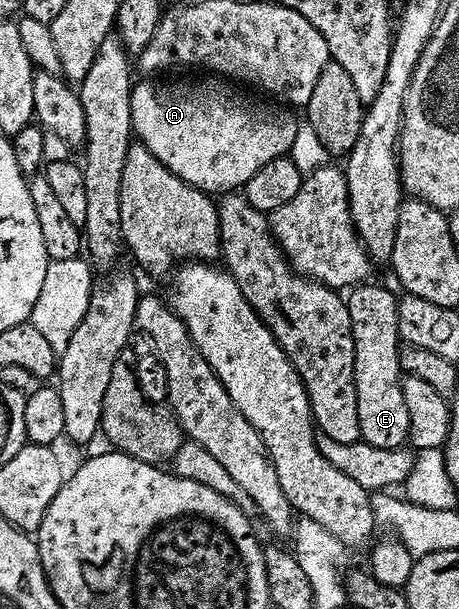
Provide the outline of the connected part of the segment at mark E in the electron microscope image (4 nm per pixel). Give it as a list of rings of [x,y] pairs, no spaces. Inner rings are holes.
[[[360,285],[350,292],[349,306],[355,338],[355,384],[357,411],[361,413],[362,442],[377,449],[406,448],[411,438],[409,405],[405,405],[399,299],[383,287]]]

